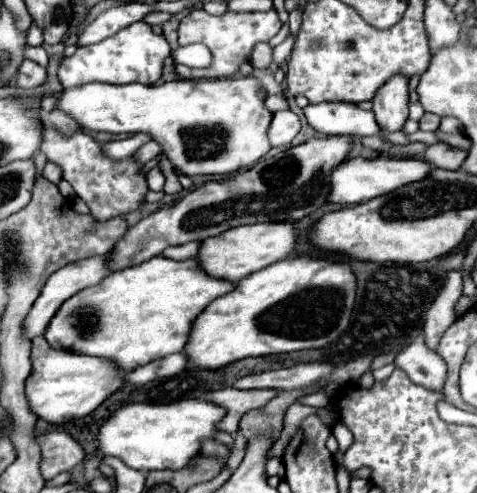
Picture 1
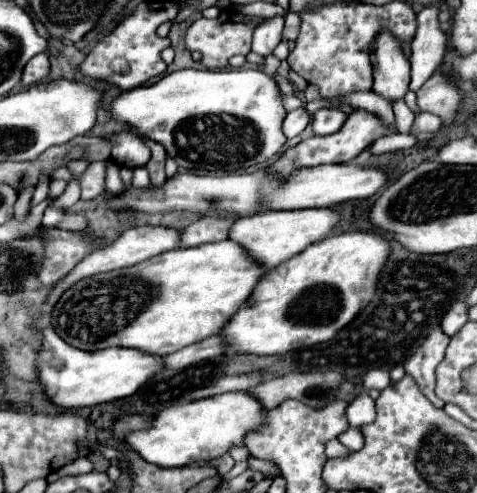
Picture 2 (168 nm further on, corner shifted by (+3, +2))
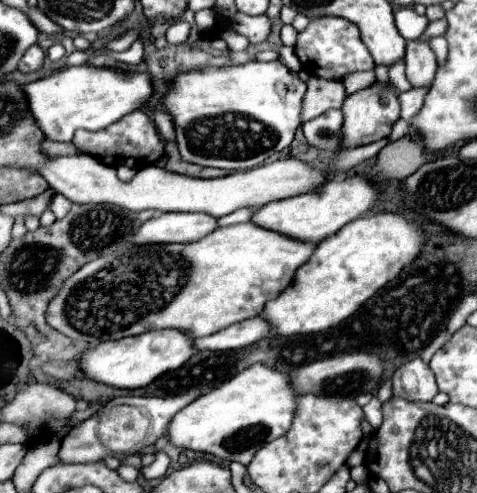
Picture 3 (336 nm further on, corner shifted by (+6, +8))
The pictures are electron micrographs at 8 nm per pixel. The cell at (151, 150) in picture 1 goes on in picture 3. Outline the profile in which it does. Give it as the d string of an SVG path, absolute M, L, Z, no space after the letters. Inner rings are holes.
M132 112L128 116L124 116L122 120L118 120L116 124L98 130L98 132L88 132L88 130L80 130L74 134L76 148L80 148L80 152L90 154L90 156L98 156L104 160L104 164L108 166L134 166L134 168L142 168L142 166L150 166L156 160L160 160L160 156L164 154L166 142L160 138L156 126L152 124L152 120L148 118L148 114L144 112Z

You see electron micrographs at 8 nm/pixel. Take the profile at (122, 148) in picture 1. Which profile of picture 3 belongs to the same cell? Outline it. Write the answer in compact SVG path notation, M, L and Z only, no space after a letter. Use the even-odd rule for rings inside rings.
M60 194L54 198L54 202L52 202L52 206L50 206L50 210L54 212L54 216L56 216L56 220L60 220L60 218L64 218L66 214L68 214L68 210L70 210L70 206L72 206L72 202L68 202L66 198L62 198Z

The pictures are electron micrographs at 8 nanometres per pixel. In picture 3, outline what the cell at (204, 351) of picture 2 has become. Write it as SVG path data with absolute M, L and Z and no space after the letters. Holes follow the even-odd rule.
M256 316L240 324L232 324L212 336L196 338L194 344L198 350L236 350L266 338L270 332L272 332L272 324L264 320L264 316Z

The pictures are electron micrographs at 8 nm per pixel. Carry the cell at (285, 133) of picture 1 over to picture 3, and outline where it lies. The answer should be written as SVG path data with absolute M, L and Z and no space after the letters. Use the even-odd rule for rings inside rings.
M310 76L302 108L302 120L312 120L330 108L342 108L344 100L346 88L342 80L320 80L320 76Z

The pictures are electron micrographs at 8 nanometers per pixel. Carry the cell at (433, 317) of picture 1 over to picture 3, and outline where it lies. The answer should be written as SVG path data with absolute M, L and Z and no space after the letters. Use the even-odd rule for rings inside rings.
M420 358L406 362L392 376L392 396L412 402L430 402L438 394L432 370Z

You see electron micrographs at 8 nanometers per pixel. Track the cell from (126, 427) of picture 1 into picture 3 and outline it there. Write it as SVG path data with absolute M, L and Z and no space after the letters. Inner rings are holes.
M254 364L248 370L242 370L240 374L232 376L222 386L210 390L208 394L196 398L186 408L182 408L168 426L168 440L182 450L208 452L218 458L238 460L246 466L264 444L268 444L268 442L284 436L284 432L288 432L288 428L292 426L292 420L296 416L298 396L300 394L292 388L292 384L288 384L286 372L280 372L280 370L269 368L264 364Z

